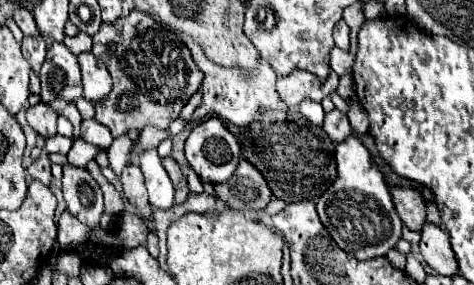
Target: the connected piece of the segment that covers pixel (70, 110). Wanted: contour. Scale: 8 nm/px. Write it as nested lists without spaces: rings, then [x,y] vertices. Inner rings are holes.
[[[69,102],[63,110],[63,115],[68,118],[74,125],[74,136],[73,138],[80,138],[80,126],[82,118],[76,106]]]

